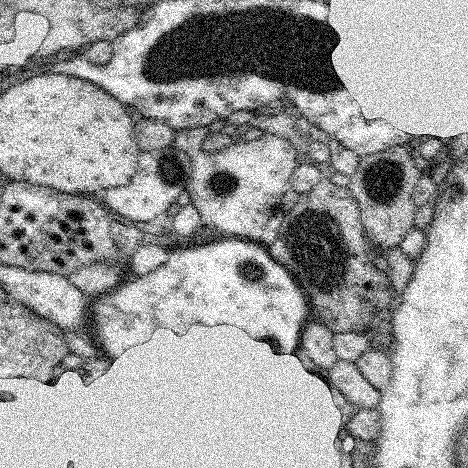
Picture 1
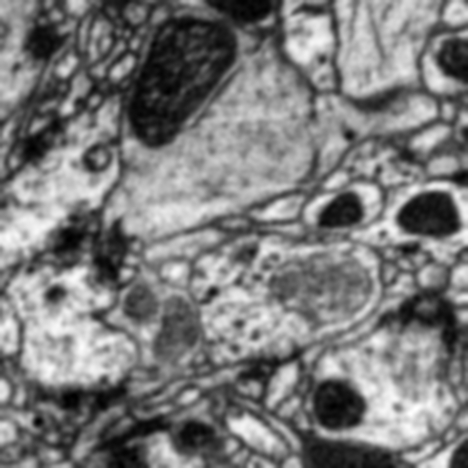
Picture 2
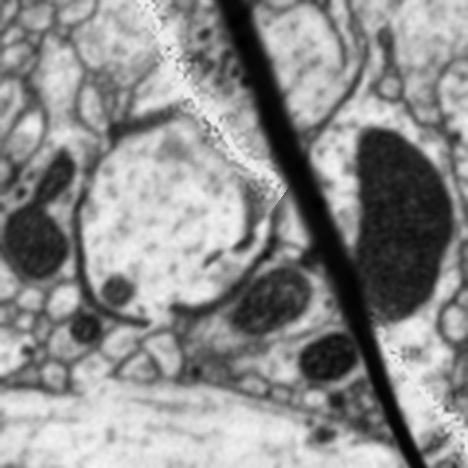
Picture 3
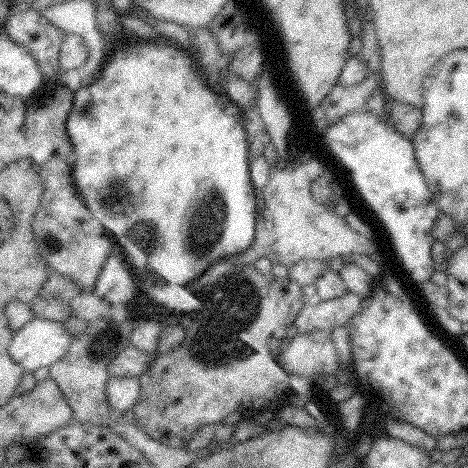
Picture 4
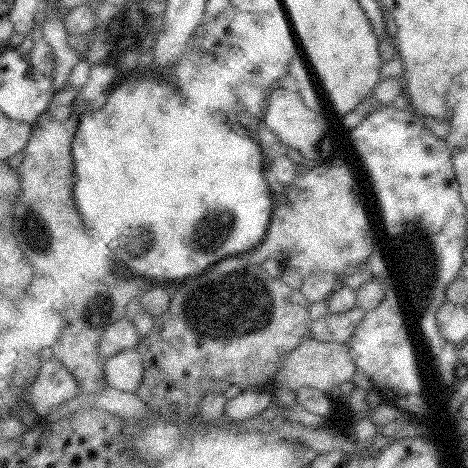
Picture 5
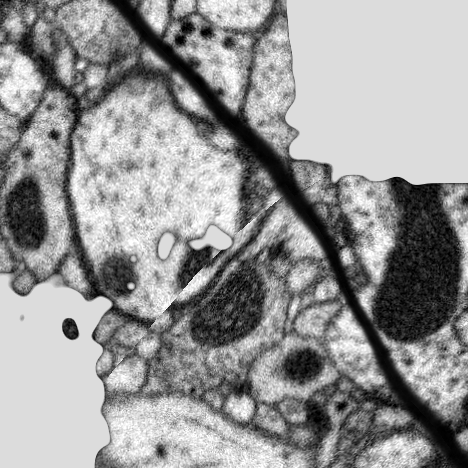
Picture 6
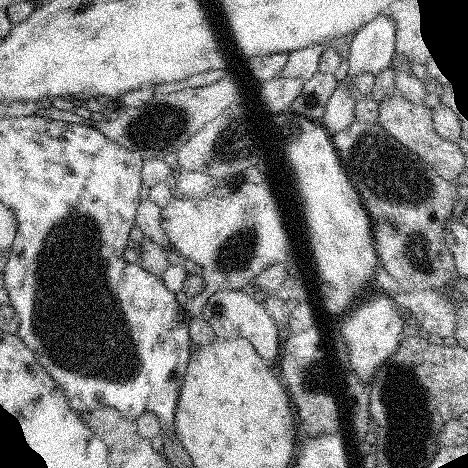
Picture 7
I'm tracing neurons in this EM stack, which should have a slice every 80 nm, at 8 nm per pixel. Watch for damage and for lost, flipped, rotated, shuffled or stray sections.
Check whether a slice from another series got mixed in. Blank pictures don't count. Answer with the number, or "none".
2

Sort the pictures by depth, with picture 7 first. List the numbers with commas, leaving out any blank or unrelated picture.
7, 3, 1, 6, 5, 4

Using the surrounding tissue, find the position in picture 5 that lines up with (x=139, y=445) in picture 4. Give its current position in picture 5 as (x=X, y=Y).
(x=143, y=421)

